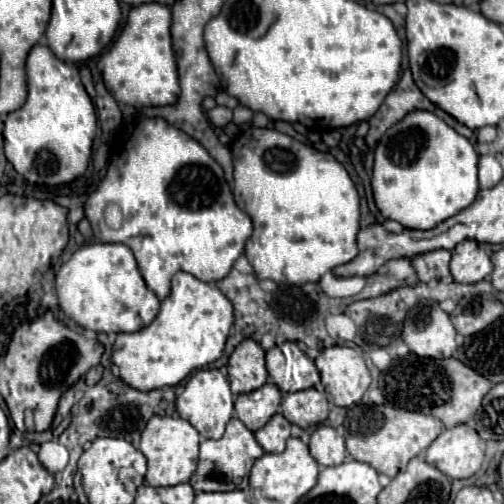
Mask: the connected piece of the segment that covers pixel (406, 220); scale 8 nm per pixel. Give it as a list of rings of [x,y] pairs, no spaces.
[[[411,111],[403,121],[395,123],[377,143],[375,167],[371,177],[375,205],[385,219],[401,223],[405,229],[433,229],[441,221],[453,217],[455,213],[469,207],[479,191],[477,183],[477,153],[473,145],[453,131],[443,119],[429,111]]]

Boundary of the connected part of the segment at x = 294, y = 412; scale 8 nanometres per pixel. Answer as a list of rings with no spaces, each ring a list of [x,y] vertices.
[[[305,389],[299,393],[287,393],[281,403],[281,413],[289,423],[309,429],[327,419],[329,407],[325,393],[317,389]]]

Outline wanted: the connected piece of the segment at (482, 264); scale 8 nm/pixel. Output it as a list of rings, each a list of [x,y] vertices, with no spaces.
[[[465,239],[453,249],[449,269],[457,283],[477,283],[493,271],[493,265],[477,241]]]

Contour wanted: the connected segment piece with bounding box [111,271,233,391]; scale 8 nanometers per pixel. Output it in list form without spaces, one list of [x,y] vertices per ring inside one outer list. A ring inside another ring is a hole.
[[[179,271],[173,275],[171,293],[161,301],[161,311],[151,325],[135,333],[117,335],[111,361],[119,367],[121,381],[137,391],[173,387],[195,369],[221,357],[231,325],[231,301],[213,283],[203,283],[193,275]]]

